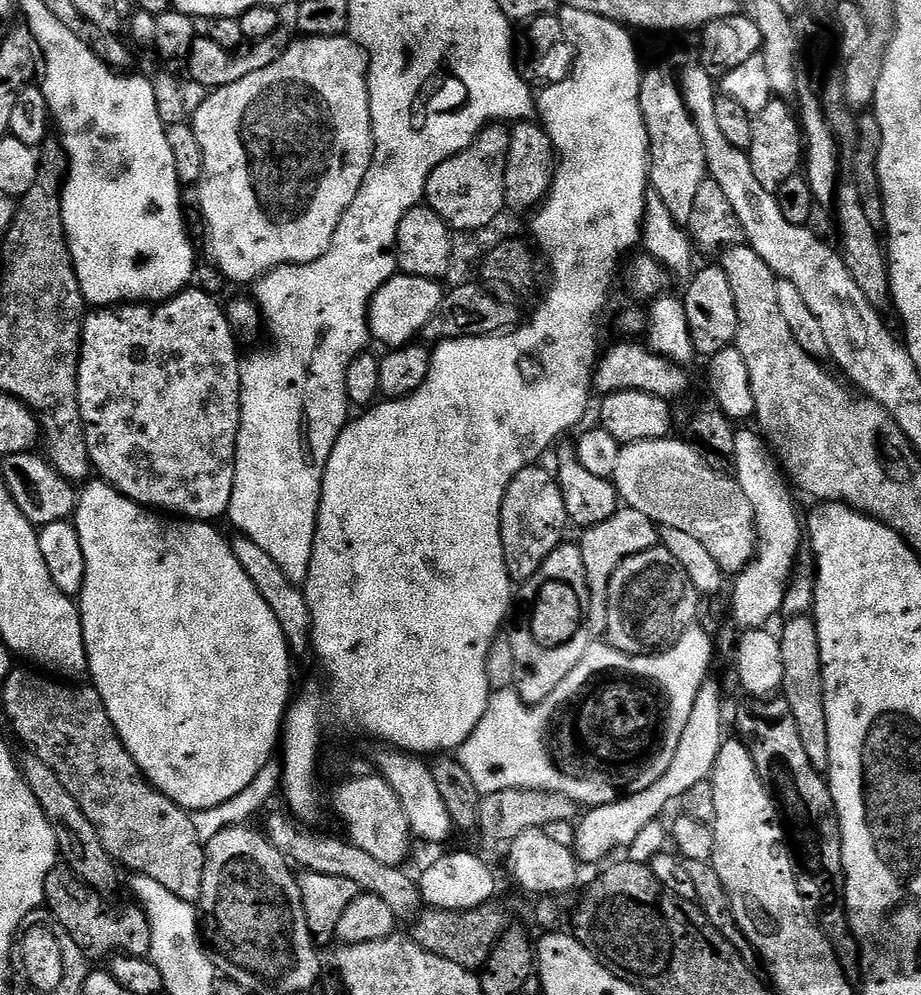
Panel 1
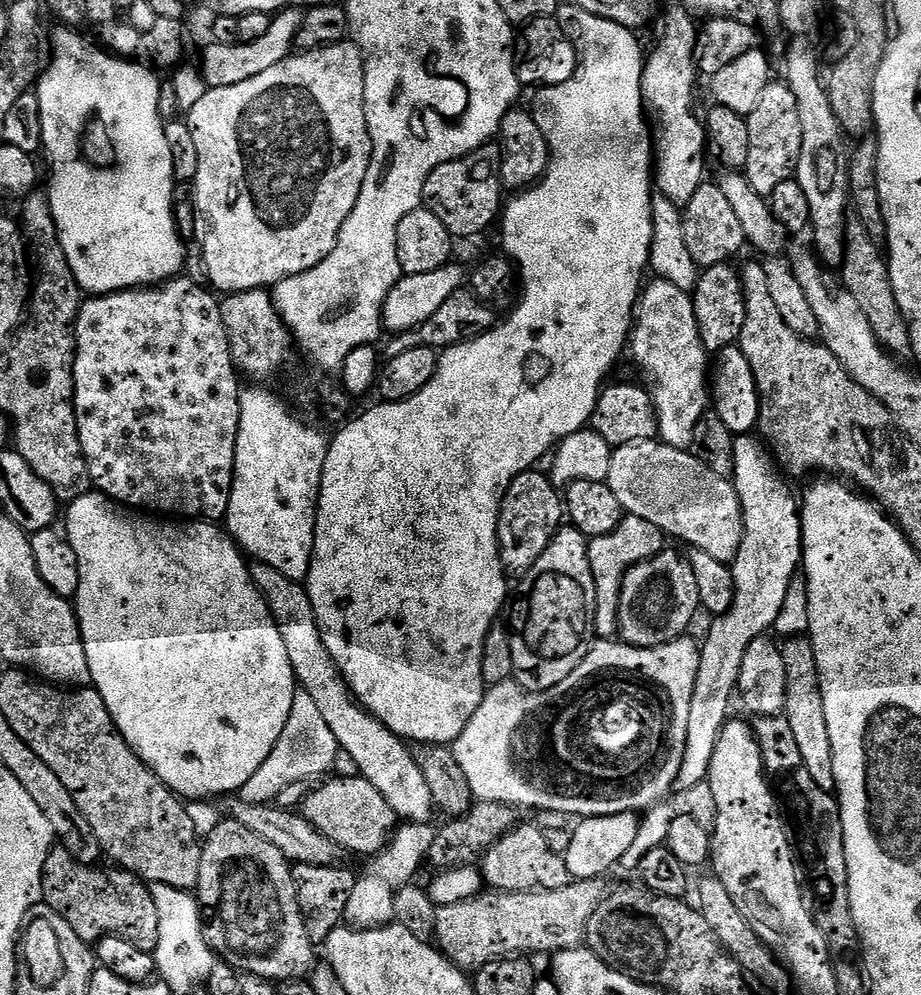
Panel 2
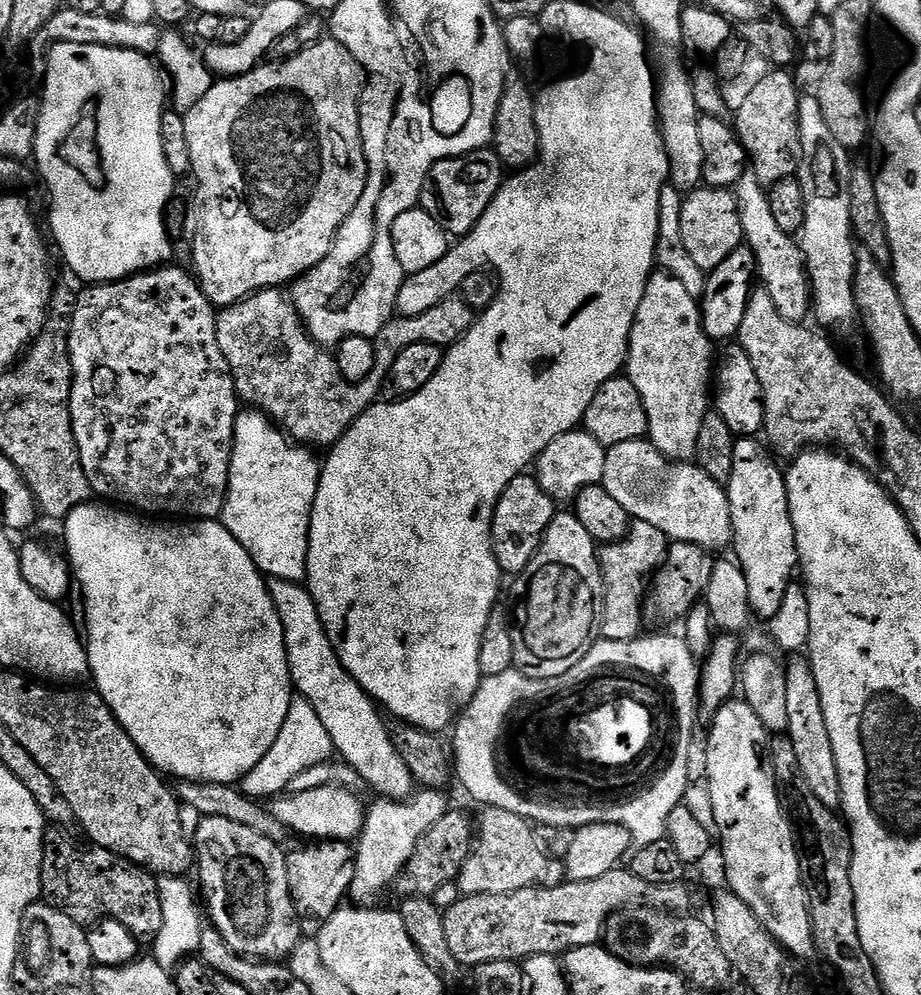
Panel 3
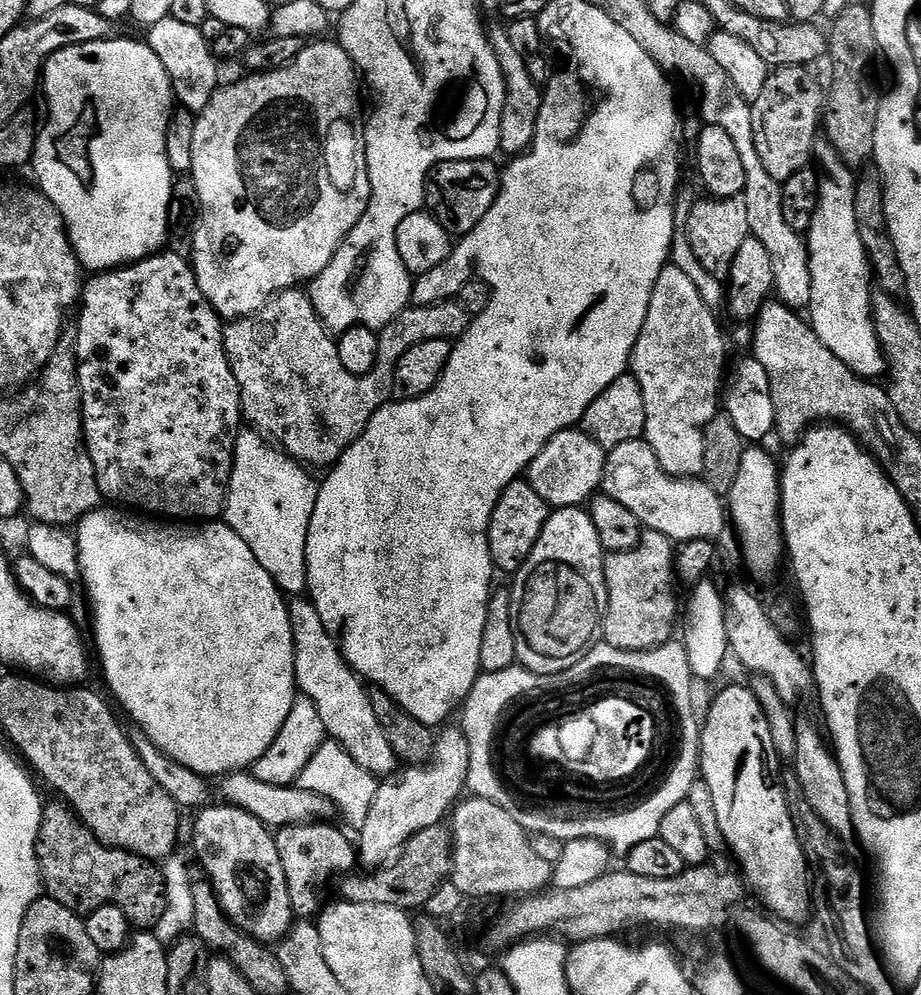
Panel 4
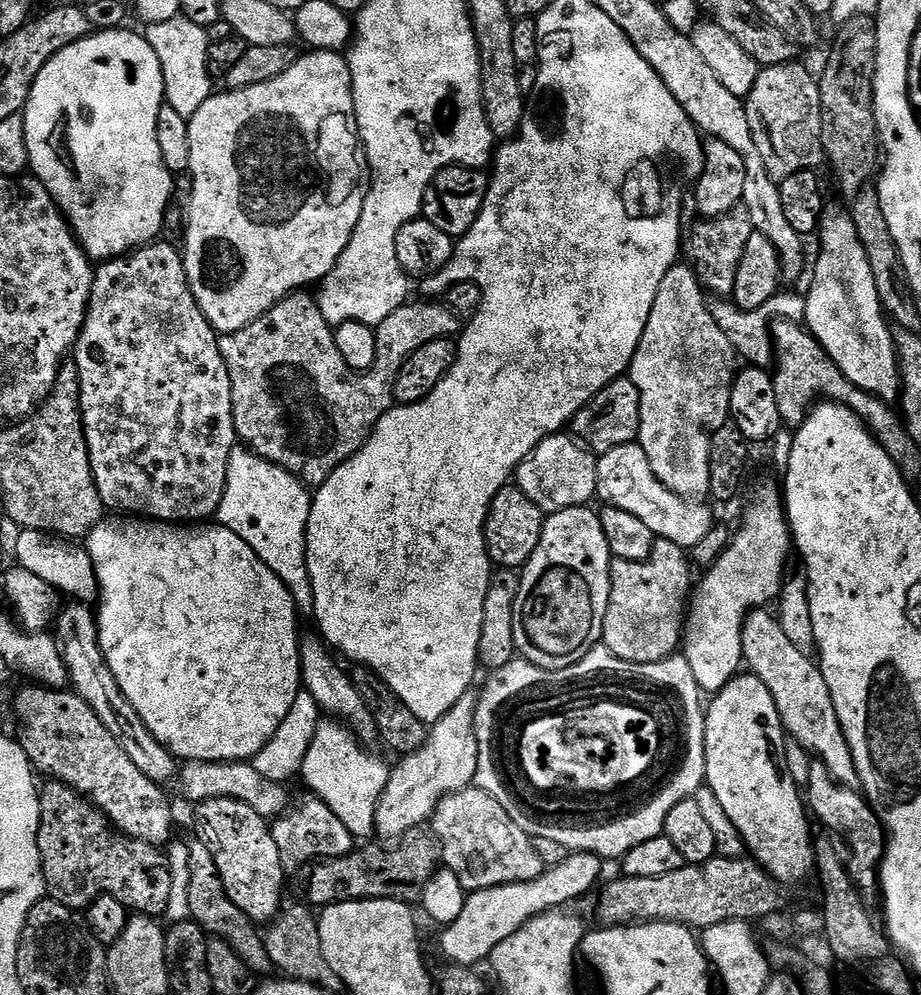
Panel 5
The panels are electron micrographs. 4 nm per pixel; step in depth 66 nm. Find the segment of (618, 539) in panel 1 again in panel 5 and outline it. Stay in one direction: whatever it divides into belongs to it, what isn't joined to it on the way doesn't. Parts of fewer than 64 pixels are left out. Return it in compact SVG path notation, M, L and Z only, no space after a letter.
M657 539L650 558L642 562L613 559L603 647L631 664L662 662L668 656L677 655L694 591L692 570L694 564L686 549L669 540Z

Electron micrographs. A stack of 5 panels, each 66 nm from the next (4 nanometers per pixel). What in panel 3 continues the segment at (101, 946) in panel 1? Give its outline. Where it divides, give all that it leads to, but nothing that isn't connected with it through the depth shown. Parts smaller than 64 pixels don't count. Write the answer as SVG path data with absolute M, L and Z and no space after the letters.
M52 830L45 835L42 866L40 867L40 894L43 903L52 908L60 908L78 923L91 926L97 920L117 920L134 934L141 942L151 941L162 930L162 902L160 901L160 885L153 873L145 868L138 868L123 860L105 848L87 846L79 848L72 840L67 840L65 833Z

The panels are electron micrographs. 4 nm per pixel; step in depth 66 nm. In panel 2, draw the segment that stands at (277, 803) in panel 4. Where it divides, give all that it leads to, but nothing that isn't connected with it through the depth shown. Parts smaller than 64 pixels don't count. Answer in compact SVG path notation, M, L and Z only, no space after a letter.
M359 774L340 776L337 780L328 778L321 788L314 787L307 793L302 805L302 815L316 831L326 834L330 842L337 844L345 853L357 852L363 858L371 858L388 843L398 824L398 815L370 786L370 782Z

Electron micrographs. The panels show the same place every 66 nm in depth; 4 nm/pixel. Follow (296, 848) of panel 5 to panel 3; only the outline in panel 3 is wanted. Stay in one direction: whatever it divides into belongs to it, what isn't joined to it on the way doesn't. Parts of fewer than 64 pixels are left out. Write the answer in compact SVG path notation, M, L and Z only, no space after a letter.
M321 840L307 846L287 853L286 878L300 919L300 931L305 937L315 938L325 922L349 899L356 873L356 854L353 845L343 840Z

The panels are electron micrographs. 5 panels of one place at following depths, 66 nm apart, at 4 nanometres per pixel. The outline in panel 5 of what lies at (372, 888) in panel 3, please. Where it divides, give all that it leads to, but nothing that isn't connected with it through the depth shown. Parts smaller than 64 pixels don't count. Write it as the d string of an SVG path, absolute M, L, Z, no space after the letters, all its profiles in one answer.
M470 690L450 706L450 710L437 724L431 725L428 730L426 742L416 752L407 753L395 765L391 765L389 780L382 791L381 800L377 806L375 831L384 838L405 836L407 832L419 829L427 825L432 819L434 810L442 798L452 796L463 788L473 787L475 770L478 769L478 737L475 734L475 714L481 704L481 697L475 691Z

